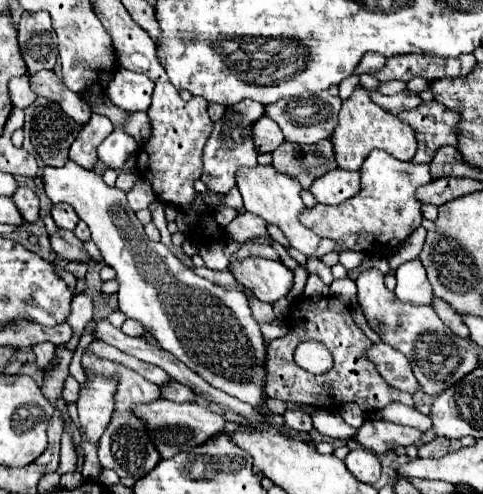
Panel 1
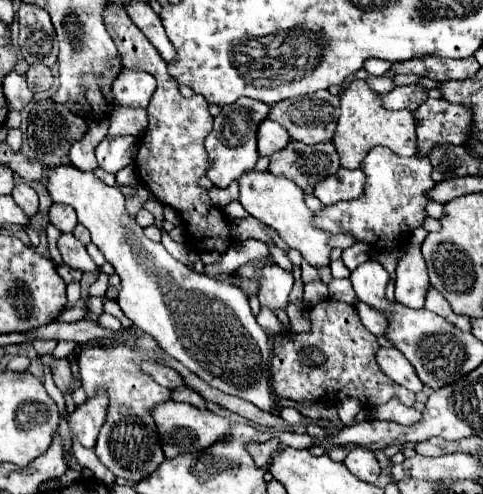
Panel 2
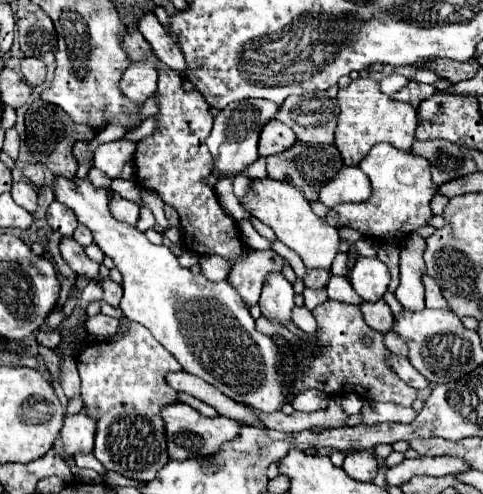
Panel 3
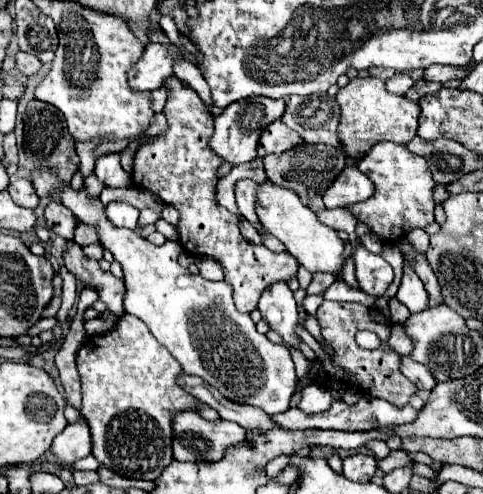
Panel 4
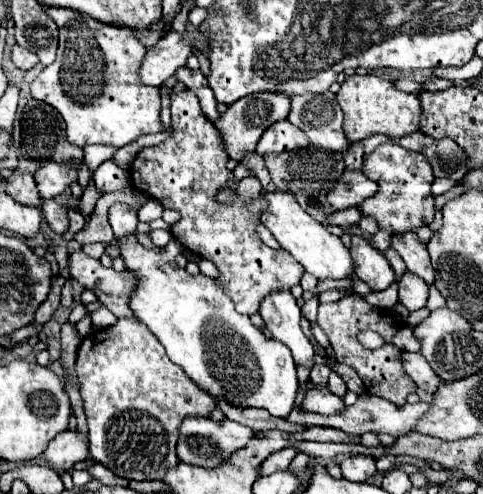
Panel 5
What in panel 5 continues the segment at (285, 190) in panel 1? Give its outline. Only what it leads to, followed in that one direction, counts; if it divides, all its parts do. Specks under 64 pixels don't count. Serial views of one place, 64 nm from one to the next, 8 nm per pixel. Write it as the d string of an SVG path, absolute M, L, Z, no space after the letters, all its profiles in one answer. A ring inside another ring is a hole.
M274 192L274 194L264 194L264 196L270 204L268 212L262 214L264 226L280 242L280 246L286 252L290 252L306 268L308 274L316 276L318 280L326 280L326 278L342 280L342 278L352 276L354 262L348 248L342 244L338 236L330 234L324 224L316 222L308 212L304 212L290 192Z

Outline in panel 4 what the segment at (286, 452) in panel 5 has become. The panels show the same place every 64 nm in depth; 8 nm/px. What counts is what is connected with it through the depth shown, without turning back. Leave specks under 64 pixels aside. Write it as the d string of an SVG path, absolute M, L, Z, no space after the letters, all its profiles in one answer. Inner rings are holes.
M278 456L278 458L274 458L274 460L270 460L268 464L266 464L266 474L270 476L270 478L274 478L274 476L278 476L286 466L288 466L288 462L290 462L290 458L292 456Z

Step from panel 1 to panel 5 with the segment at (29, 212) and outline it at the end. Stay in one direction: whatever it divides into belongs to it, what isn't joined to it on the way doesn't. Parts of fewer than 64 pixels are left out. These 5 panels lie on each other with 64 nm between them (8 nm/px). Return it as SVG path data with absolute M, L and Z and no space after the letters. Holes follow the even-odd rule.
M28 172L16 174L14 180L10 178L6 184L6 194L10 194L16 202L26 204L26 206L40 206L42 204L42 196L36 188L36 180Z

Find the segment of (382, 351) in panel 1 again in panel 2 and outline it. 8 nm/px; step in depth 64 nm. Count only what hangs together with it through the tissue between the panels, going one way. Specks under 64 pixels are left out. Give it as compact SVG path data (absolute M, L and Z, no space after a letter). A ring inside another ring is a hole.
M380 348L378 362L380 362L380 368L388 376L392 376L392 380L402 384L404 388L410 388L414 392L424 388L424 384L420 384L420 378L416 376L412 364L408 364L406 356L402 356L402 352L398 352L396 348Z

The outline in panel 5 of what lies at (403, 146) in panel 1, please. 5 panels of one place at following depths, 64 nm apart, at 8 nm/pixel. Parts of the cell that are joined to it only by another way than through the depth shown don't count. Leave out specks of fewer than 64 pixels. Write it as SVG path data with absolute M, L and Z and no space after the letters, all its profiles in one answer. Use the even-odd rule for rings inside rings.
M376 74L348 76L338 92L338 104L344 112L344 132L350 142L358 142L374 134L386 134L390 138L410 134L418 130L418 120L422 112L418 94L402 92L390 80L384 80Z

